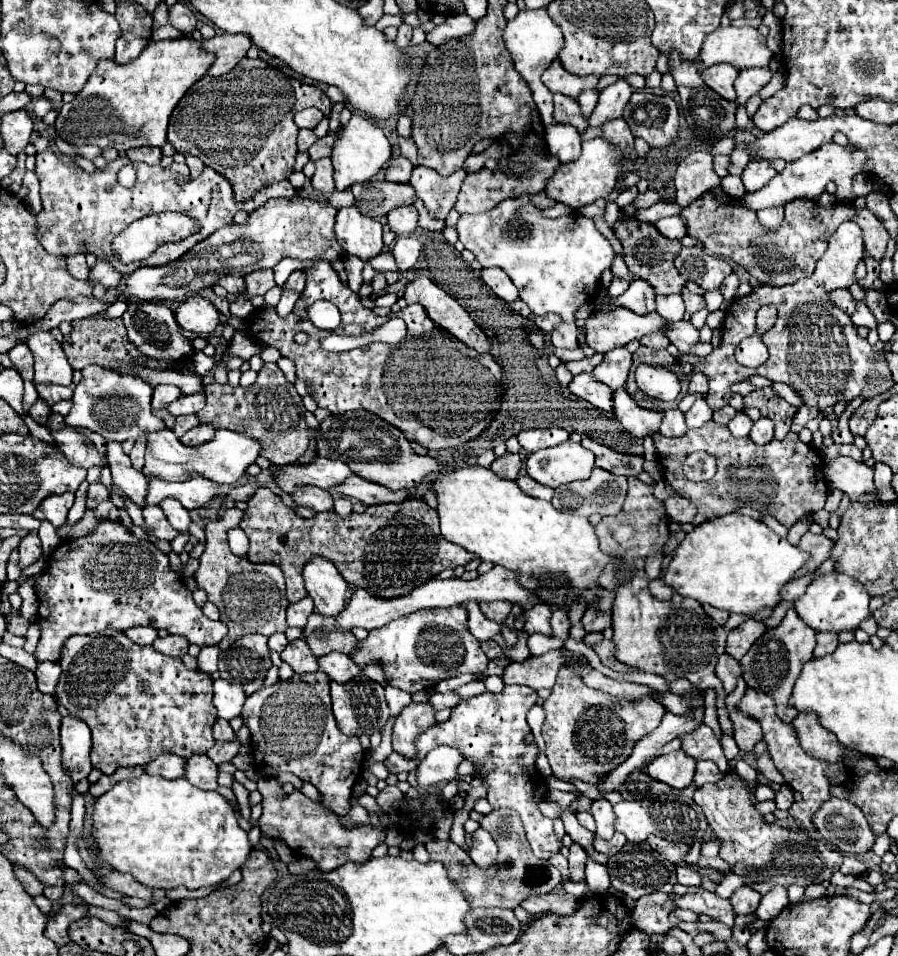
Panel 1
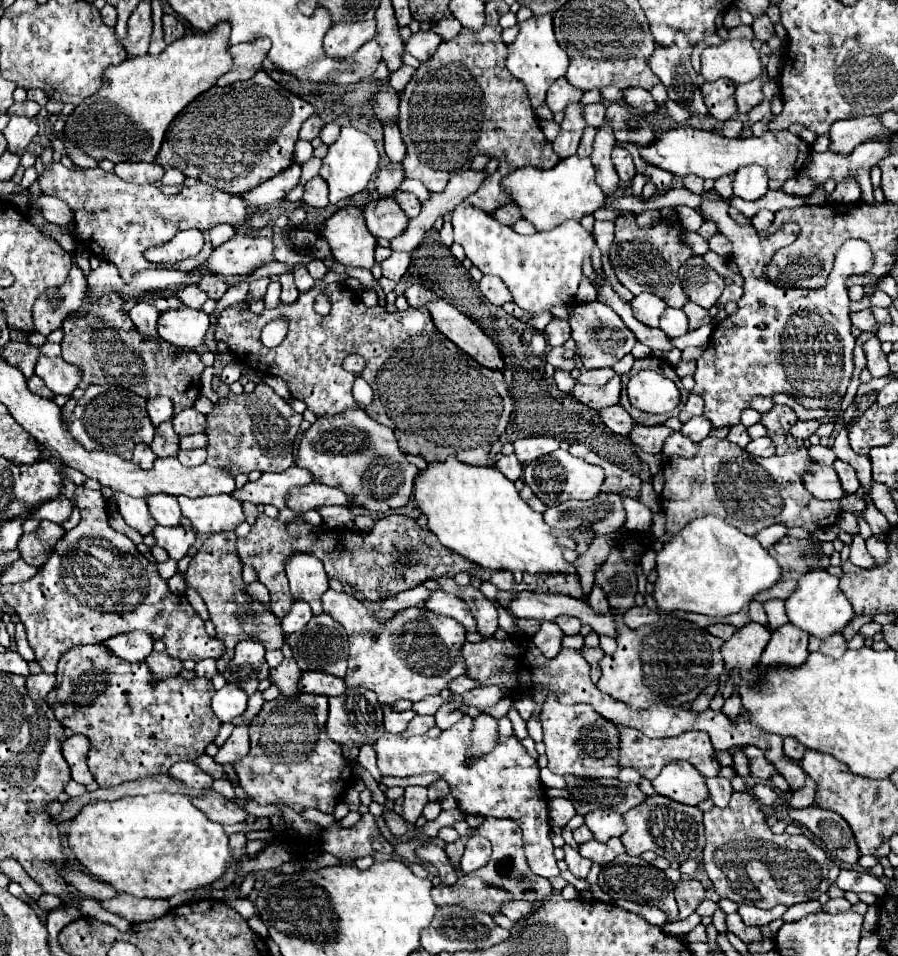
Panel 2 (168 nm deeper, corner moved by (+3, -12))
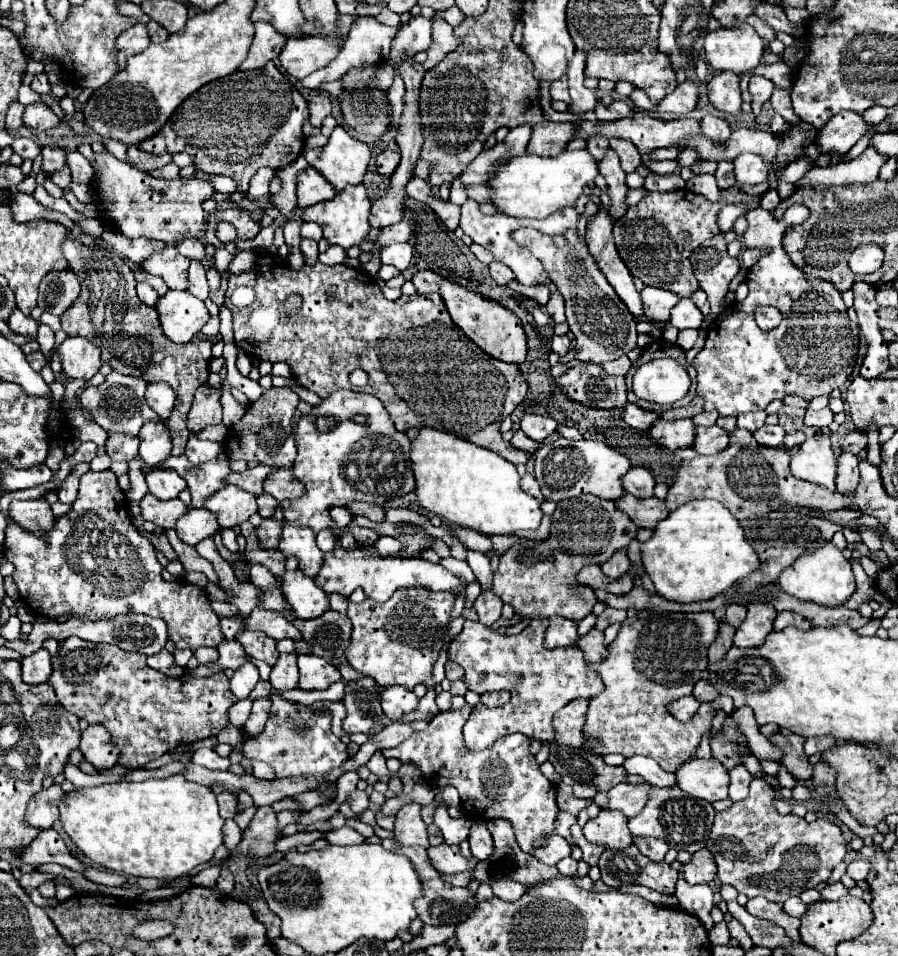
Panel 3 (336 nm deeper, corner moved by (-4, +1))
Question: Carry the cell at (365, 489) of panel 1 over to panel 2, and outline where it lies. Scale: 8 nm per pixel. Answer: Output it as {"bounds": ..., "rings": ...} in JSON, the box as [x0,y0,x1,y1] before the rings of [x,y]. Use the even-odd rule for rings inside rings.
{"bounds":[287,484,351,512],"rings":[[[309,484],[307,488],[301,488],[299,492],[291,492],[291,500],[287,502],[287,506],[295,512],[307,512],[307,510],[315,510],[319,506],[329,506],[329,504],[343,504],[347,508],[351,508],[349,504],[349,496],[343,494],[343,490],[337,490],[333,486],[323,486],[323,484]]]}

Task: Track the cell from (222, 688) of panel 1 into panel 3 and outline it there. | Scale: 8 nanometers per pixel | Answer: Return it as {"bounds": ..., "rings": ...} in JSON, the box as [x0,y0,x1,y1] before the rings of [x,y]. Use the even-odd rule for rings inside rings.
{"bounds":[230,661,260,699],"rings":[[[248,661],[248,663],[244,663],[240,669],[234,671],[234,675],[232,675],[232,679],[230,679],[230,691],[232,691],[238,699],[246,699],[258,681],[260,681],[258,669],[256,669],[254,663]]]}

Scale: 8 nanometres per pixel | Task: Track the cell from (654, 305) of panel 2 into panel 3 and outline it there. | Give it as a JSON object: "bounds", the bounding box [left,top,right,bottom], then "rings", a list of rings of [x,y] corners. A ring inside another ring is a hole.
{"bounds":[640,287,680,331],"rings":[[[644,287],[640,291],[640,299],[642,299],[644,317],[650,319],[652,325],[658,327],[660,331],[664,331],[664,325],[670,321],[672,307],[680,301],[680,297],[674,295],[672,291],[664,291],[656,287]]]}

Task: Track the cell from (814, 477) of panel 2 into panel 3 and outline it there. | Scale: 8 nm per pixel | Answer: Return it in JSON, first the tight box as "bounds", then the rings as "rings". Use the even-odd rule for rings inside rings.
{"bounds":[786,437,836,491],"rings":[[[828,437],[806,439],[802,445],[786,451],[790,453],[790,473],[796,479],[836,491],[836,457],[830,449]]]}

